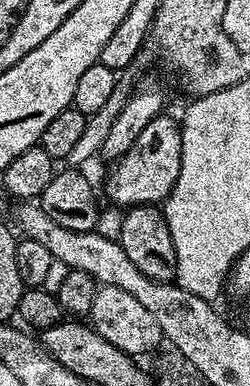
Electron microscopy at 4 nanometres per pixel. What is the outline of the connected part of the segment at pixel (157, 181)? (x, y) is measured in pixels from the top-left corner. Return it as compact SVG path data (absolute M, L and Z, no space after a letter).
M162 113L142 133L138 133L138 141L130 145L127 153L115 160L112 180L105 185L104 191L120 206L147 207L163 204L174 189L174 181L178 181L178 173L182 169L182 137L180 123L172 120L168 113Z

